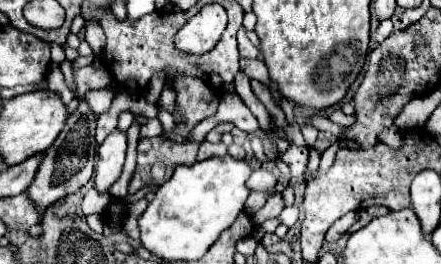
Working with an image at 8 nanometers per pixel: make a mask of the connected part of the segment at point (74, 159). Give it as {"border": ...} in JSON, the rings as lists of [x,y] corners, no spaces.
{"border":[[[80,102],[80,106],[68,118],[60,136],[56,138],[56,142],[44,152],[44,158],[42,158],[42,164],[38,166],[38,172],[36,172],[32,184],[24,192],[40,214],[44,214],[46,208],[50,204],[58,202],[62,196],[78,192],[92,178],[94,156],[96,156],[94,128],[96,128],[96,120],[92,118],[88,106],[84,102]]]}

